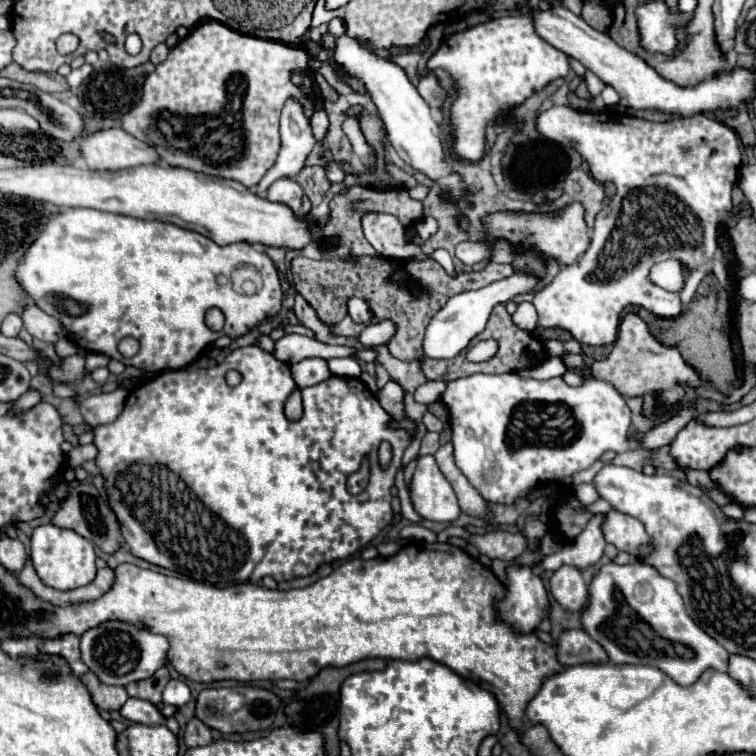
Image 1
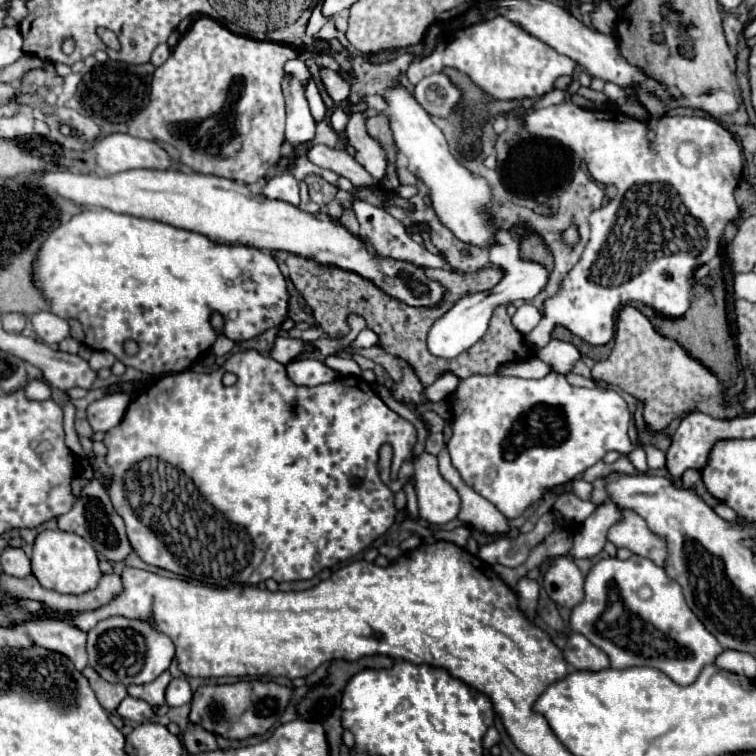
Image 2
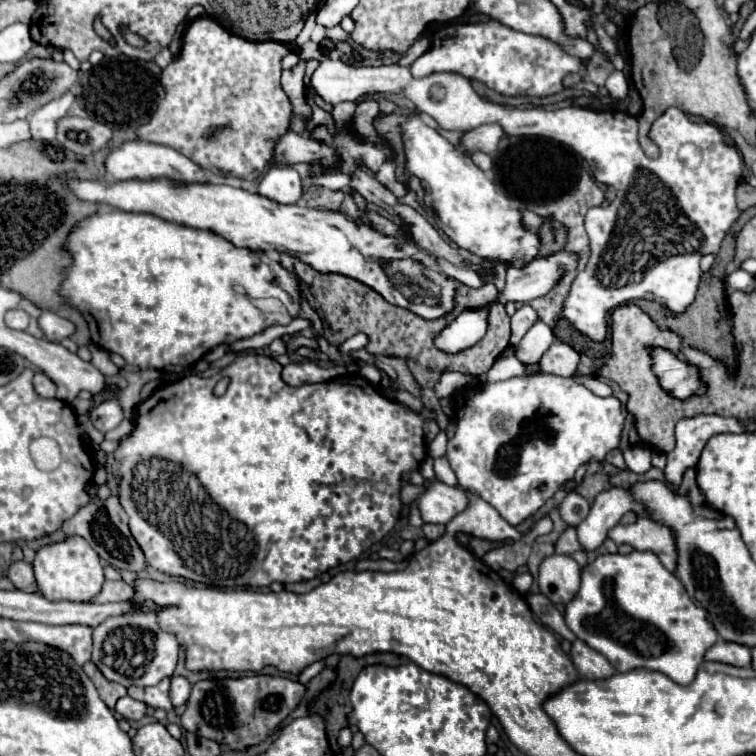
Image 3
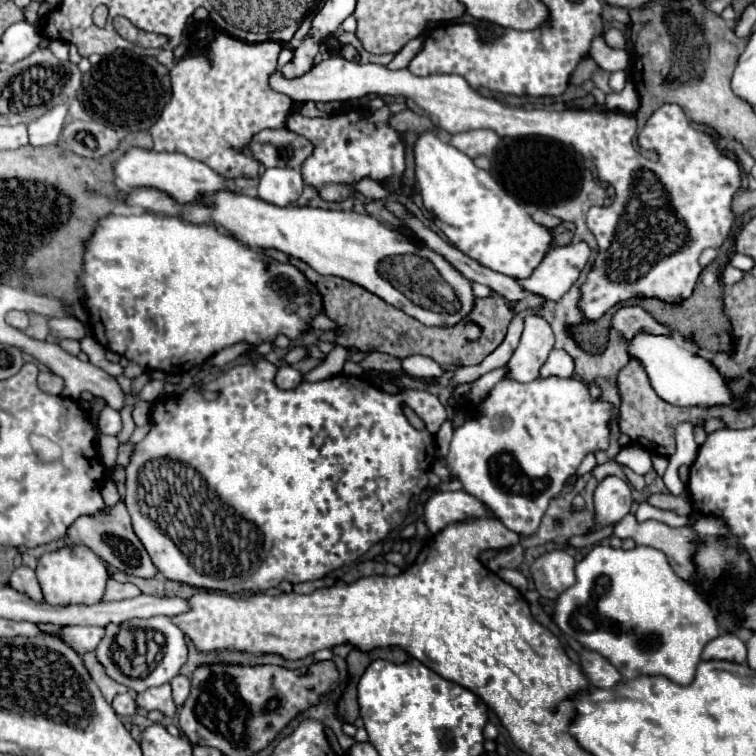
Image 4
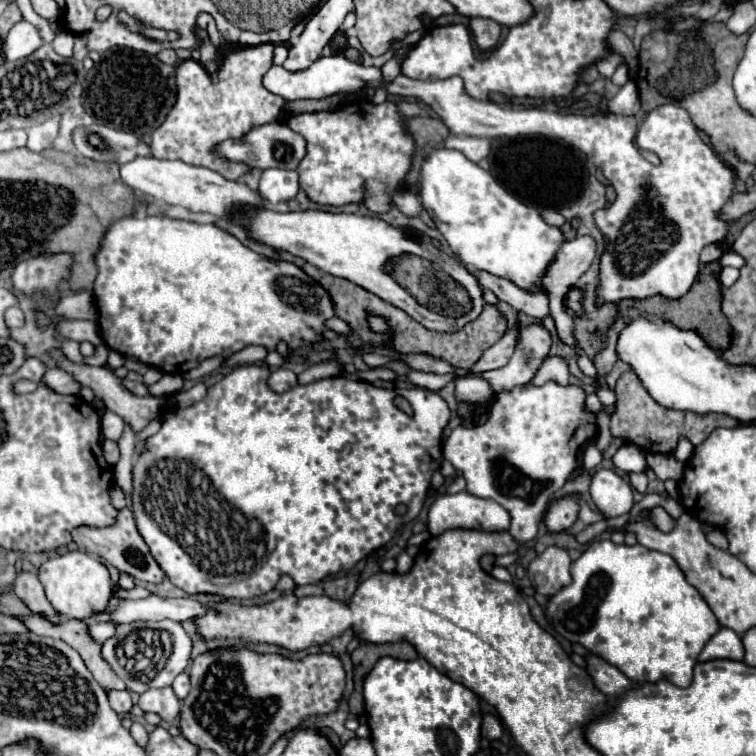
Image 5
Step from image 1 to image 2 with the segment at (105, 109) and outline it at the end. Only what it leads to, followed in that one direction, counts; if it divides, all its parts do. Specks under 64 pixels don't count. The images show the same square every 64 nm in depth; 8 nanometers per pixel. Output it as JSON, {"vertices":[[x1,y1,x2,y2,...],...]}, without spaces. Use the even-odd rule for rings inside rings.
{"vertices":[[96,64,90,72,82,78,82,106,88,112,88,116,96,118,98,122,106,120,112,124,128,122,132,120,148,102,150,102,150,84,154,76,152,64]]}

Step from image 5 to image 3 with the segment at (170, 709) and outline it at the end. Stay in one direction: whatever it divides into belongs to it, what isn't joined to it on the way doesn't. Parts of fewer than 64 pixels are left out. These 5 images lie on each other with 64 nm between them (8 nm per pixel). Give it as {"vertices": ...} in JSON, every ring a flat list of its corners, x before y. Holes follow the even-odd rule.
{"vertices":[[164,678,160,684,150,686,150,688,128,688,128,694,140,702,144,702,150,708,162,708,170,712,174,706,170,702,170,678]]}

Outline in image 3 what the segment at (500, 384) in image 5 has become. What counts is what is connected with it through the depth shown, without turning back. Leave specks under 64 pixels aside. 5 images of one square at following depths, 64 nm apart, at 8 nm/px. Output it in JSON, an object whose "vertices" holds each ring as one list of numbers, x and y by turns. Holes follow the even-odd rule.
{"vertices":[[538,319,536,323,524,334,518,350,516,350,516,358,524,364,524,366,532,366,532,364,540,364,544,352,548,350,556,337,553,330,542,319]]}

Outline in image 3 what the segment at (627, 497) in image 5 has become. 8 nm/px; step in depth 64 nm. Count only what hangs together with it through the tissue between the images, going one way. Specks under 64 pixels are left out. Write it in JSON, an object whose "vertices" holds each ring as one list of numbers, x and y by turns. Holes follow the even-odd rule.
{"vertices":[[610,484,610,488,600,490,586,520,576,526,578,542,582,544,582,548,596,550,606,540,608,530,616,526,628,510,634,510,634,498,630,496,626,486]]}

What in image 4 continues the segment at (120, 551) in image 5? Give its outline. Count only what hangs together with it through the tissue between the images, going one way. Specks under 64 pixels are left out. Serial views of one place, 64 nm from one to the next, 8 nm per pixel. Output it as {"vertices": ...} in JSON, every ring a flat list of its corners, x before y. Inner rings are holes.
{"vertices":[[120,502,114,508,108,508,106,514,96,514,96,518,78,518,68,528,68,538,78,546,88,546,96,556,100,556,106,564,118,568,120,572,126,572,138,578,154,578,158,572,144,544,132,530,132,520,124,502]]}

